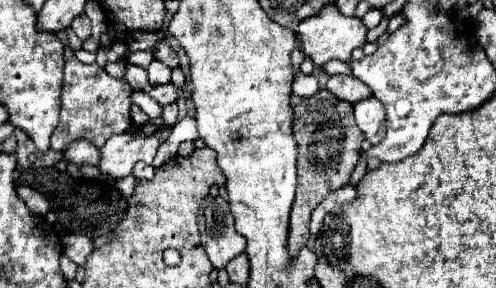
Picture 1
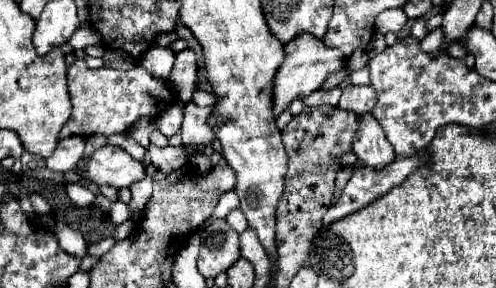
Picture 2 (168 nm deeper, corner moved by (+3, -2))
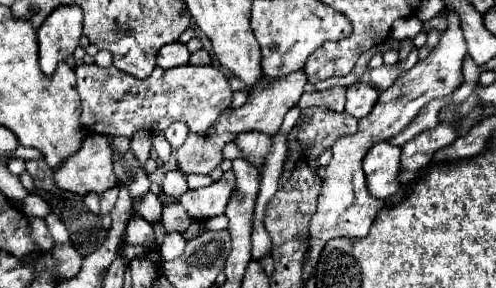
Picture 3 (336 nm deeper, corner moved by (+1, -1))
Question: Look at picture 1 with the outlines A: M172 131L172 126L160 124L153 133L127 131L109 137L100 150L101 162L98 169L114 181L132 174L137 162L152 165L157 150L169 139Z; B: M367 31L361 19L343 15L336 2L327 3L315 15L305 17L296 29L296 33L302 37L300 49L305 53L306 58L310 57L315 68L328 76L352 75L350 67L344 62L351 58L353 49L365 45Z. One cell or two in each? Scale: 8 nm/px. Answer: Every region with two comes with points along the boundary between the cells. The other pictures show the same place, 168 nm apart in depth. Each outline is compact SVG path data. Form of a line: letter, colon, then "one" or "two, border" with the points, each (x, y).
A: one
B: two, border (344, 61), (329, 59), (318, 68)

